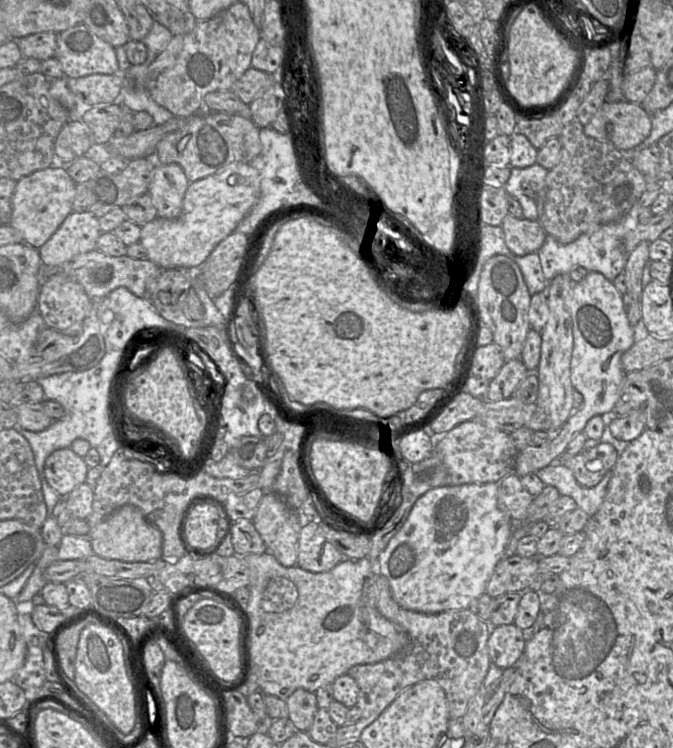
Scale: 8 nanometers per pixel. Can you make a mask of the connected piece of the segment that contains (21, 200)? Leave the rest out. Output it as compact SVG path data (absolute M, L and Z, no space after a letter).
M63 167L36 171L16 182L9 223L27 245L39 249L73 212L76 183Z

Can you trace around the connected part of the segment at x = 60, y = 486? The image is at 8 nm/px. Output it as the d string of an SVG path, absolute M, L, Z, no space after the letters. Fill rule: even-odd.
M70 447L55 450L44 463L45 478L61 497L66 497L84 483L88 470L84 457L77 455Z

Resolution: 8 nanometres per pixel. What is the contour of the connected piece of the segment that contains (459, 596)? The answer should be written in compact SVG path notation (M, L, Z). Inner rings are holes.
M471 483L436 487L426 492L415 502L407 520L401 529L391 538L387 547L379 555L377 560L377 571L388 579L394 600L401 607L407 610L427 614L436 614L445 611L468 609L474 600L486 593L487 584L494 572L496 565L503 558L504 551L509 543L513 529L514 522L499 506L497 483Z

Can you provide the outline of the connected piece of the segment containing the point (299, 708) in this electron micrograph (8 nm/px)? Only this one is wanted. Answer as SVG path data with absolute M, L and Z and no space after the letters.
M299 688L285 702L288 709L288 719L292 721L297 731L307 732L319 708L315 693Z

